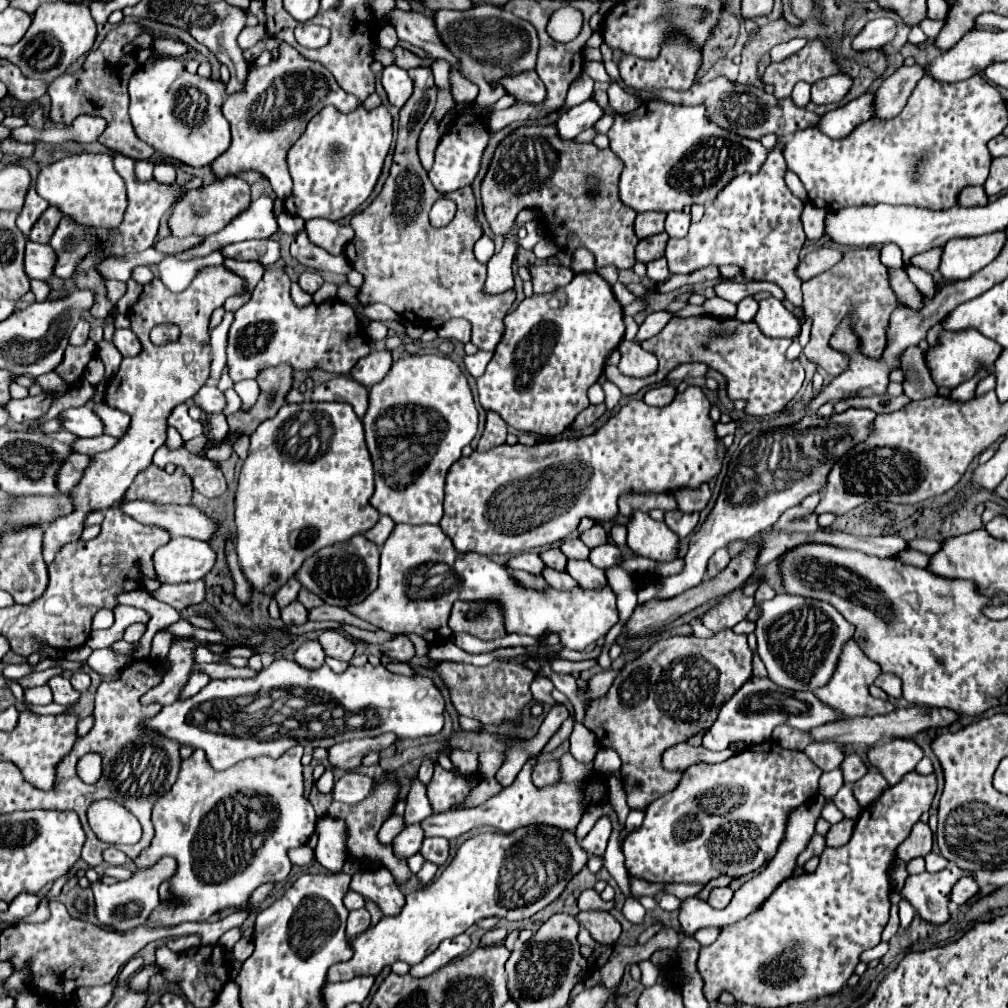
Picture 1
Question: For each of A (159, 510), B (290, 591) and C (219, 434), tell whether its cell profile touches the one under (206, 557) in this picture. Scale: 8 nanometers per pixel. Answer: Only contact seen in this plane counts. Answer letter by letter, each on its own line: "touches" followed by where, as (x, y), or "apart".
A: touches (188, 537)
B: apart
C: apart

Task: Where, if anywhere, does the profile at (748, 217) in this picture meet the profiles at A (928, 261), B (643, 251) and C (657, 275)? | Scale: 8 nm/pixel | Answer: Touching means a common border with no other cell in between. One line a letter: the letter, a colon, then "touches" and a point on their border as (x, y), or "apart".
A: apart
B: touches (665, 247)
C: touches (667, 265)

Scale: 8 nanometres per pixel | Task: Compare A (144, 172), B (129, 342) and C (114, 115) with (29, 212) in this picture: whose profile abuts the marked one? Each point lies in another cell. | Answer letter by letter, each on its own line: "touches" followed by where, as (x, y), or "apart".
A: apart
B: apart
C: apart

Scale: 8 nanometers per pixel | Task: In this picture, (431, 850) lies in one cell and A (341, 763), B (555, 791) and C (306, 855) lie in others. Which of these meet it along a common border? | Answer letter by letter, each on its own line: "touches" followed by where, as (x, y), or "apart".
A: apart
B: touches (437, 836)
C: apart

